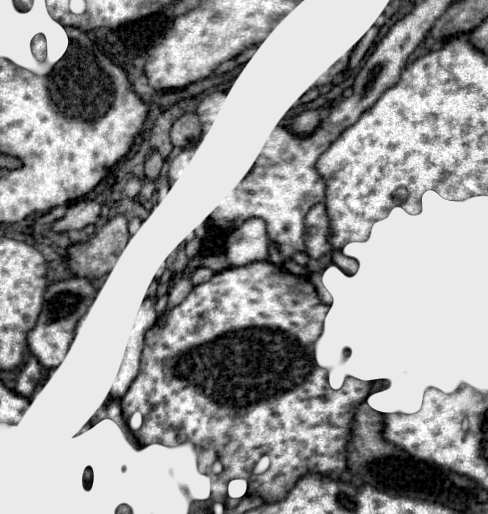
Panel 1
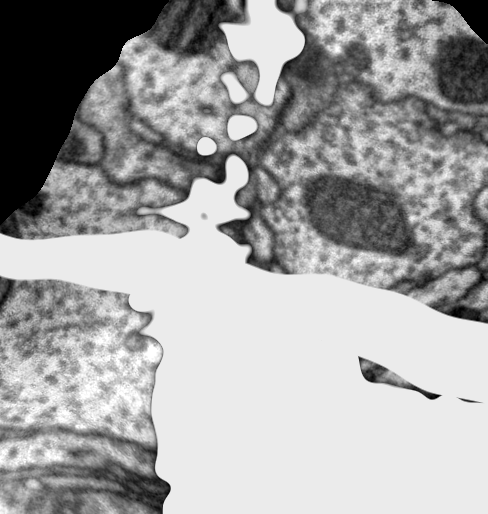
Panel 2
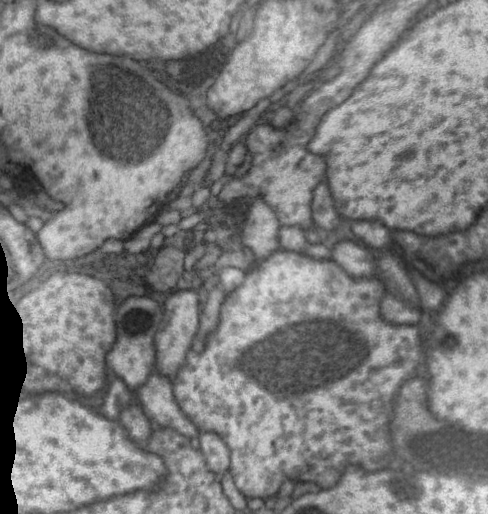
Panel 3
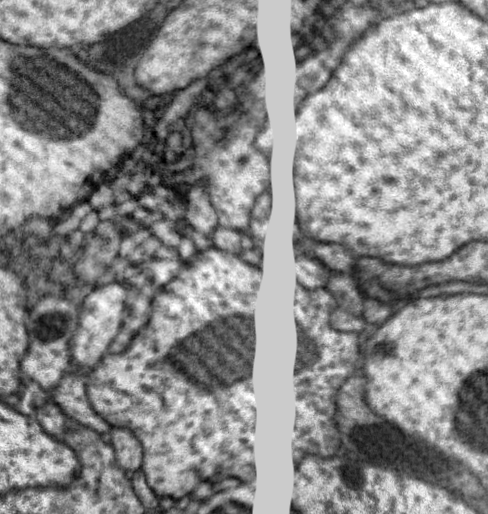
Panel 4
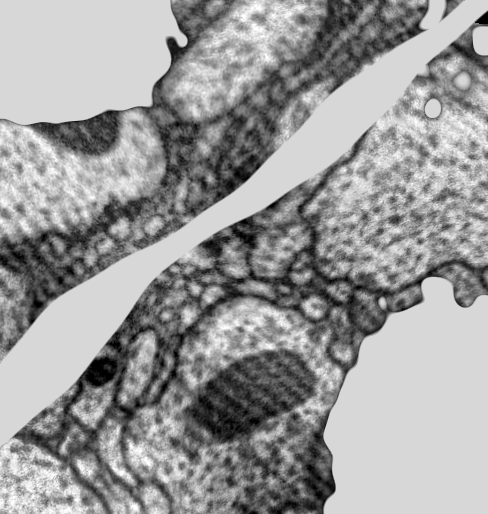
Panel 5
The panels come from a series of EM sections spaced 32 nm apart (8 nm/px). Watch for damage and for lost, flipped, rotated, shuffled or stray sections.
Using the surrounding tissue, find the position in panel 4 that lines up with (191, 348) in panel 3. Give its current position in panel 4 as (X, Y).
(108, 350)

